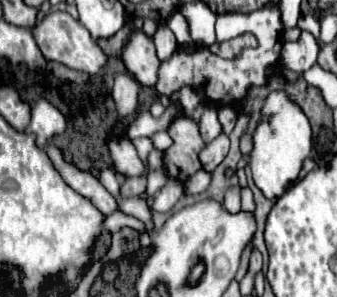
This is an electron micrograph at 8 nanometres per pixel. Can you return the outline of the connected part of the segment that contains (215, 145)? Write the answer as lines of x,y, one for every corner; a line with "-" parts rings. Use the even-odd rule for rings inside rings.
220,134
220,136
214,138
212,142
208,142
208,144
204,146
204,150
200,152
202,168
208,170
208,172
212,172
212,170
224,160
224,156
228,154
228,144
230,144
230,140
228,140
226,134

